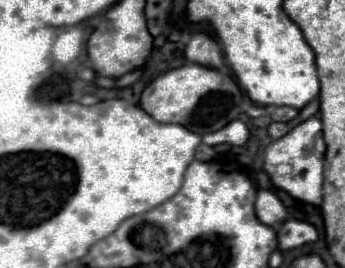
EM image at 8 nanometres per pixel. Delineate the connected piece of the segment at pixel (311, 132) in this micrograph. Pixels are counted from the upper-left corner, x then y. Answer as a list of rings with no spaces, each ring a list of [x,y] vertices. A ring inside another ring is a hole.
[[[310,117],[298,123],[290,133],[272,141],[264,153],[264,171],[270,175],[274,187],[288,191],[296,201],[320,205],[322,203],[322,183],[324,183],[324,153],[326,143],[322,137],[322,121]],[[304,149],[310,149],[306,155]]]

